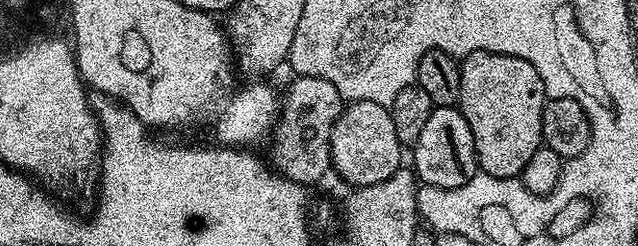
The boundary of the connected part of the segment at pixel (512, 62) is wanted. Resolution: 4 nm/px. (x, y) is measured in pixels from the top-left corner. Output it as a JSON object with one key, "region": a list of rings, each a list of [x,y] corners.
{"region":[[[474,51],[460,61],[460,113],[470,123],[479,172],[519,178],[542,146],[546,94],[542,75],[526,59],[494,51]]]}

